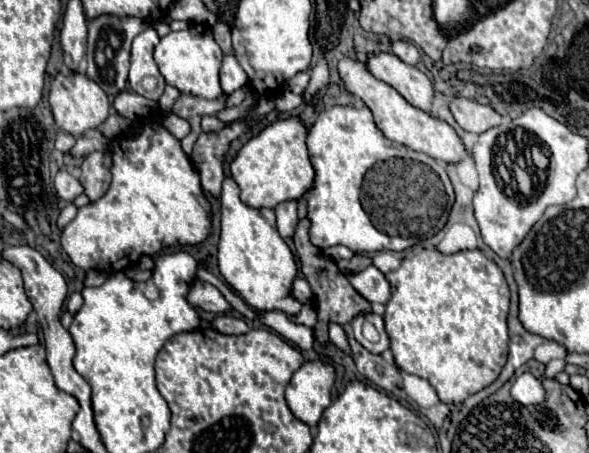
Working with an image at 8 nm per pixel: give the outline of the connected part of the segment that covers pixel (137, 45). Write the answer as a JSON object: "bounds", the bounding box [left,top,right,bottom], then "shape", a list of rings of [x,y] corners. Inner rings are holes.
{"bounds":[129,26,165,100],"shape":[[[148,26],[147,30],[143,30],[135,40],[133,40],[133,50],[131,50],[131,70],[129,70],[129,84],[131,88],[149,98],[149,100],[159,100],[163,90],[165,90],[165,80],[155,64],[153,51],[160,42],[160,37],[153,30],[153,26]],[[145,78],[155,78],[157,86],[153,90],[145,90],[143,82]]]}

